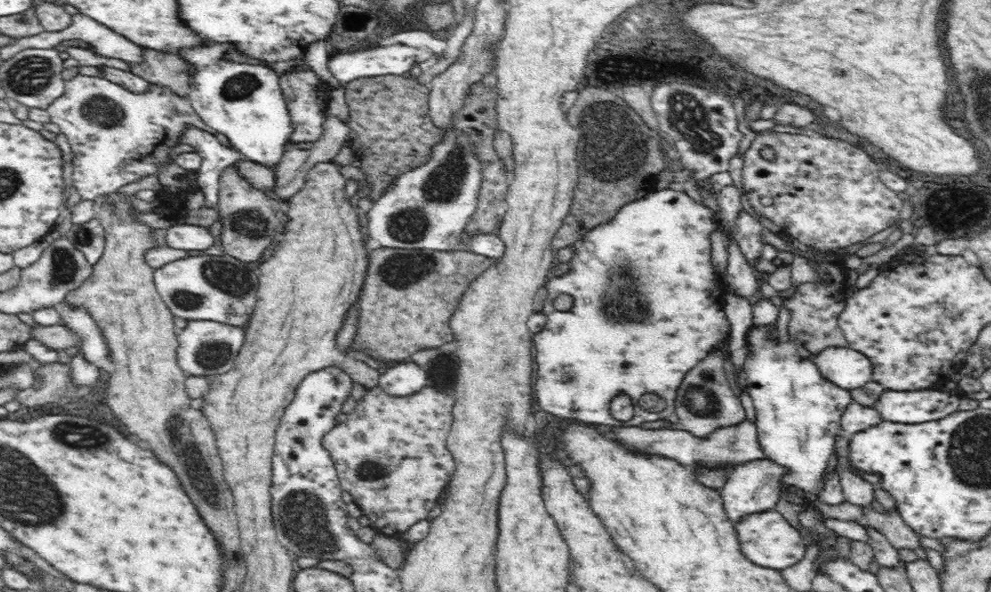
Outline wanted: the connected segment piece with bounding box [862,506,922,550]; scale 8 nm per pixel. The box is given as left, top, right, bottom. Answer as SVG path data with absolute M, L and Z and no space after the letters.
M862 506L866 519L866 527L872 527L886 535L888 542L896 548L922 548L918 540L918 533L914 532L904 522L896 509L891 513L880 513L870 506Z

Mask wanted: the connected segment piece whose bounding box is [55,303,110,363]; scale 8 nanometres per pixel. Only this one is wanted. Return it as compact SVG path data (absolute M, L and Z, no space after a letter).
M58 303L55 308L62 317L62 324L80 335L78 348L84 359L93 363L98 362L100 358L110 357L101 329L85 308L63 303Z

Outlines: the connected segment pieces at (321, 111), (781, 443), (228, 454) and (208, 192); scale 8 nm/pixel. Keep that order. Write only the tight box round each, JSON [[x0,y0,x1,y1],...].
[[279,69,330,142],[743,325,853,497],[201,162,379,486],[180,125,244,209]]

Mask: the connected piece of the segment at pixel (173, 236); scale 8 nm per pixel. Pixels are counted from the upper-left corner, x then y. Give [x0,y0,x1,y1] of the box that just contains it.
[165,222,214,251]

